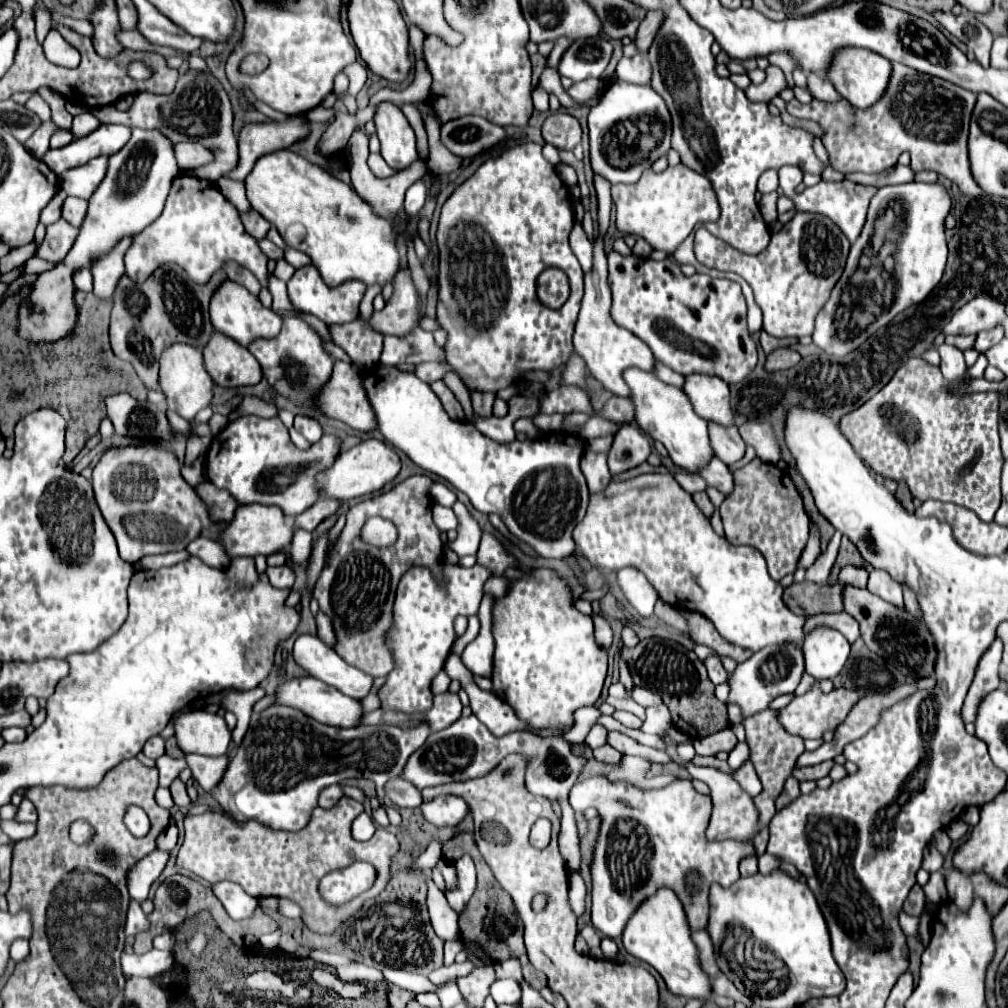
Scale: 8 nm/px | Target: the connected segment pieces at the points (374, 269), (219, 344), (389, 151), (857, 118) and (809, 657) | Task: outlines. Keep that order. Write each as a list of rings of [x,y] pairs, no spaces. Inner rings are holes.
[[[279,149],[257,159],[245,177],[245,187],[251,207],[277,227],[289,247],[311,257],[329,287],[337,287],[345,279],[361,279],[367,285],[379,283],[381,287],[393,281],[399,269],[399,253],[391,223],[373,215],[351,185],[295,151]],[[337,209],[347,215],[339,215]]]
[[[213,331],[209,345],[205,345],[203,359],[207,373],[221,387],[255,385],[263,377],[261,365],[249,353],[249,349],[237,345],[237,341],[217,331]]]
[[[383,101],[377,105],[373,121],[381,141],[383,159],[397,171],[409,167],[417,159],[417,147],[415,133],[403,111],[397,105]]]
[[[891,61],[891,65],[893,73],[889,79],[889,89],[885,91],[885,97],[881,97],[881,101],[869,109],[853,109],[853,105],[849,105],[845,99],[835,103],[813,99],[807,105],[793,101],[787,105],[787,111],[795,117],[811,119],[821,125],[821,141],[827,149],[829,165],[841,173],[881,173],[883,169],[893,167],[903,151],[909,151],[910,167],[915,171],[937,171],[939,175],[949,177],[961,189],[961,193],[969,193],[973,197],[983,195],[981,187],[973,181],[967,157],[969,117],[977,95],[945,79],[909,69],[897,61]]]
[[[815,627],[805,635],[805,671],[817,681],[833,679],[841,673],[849,657],[849,641],[831,627]]]

